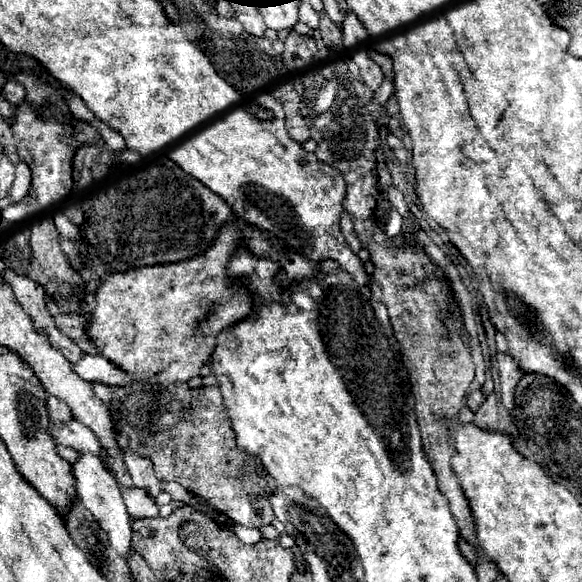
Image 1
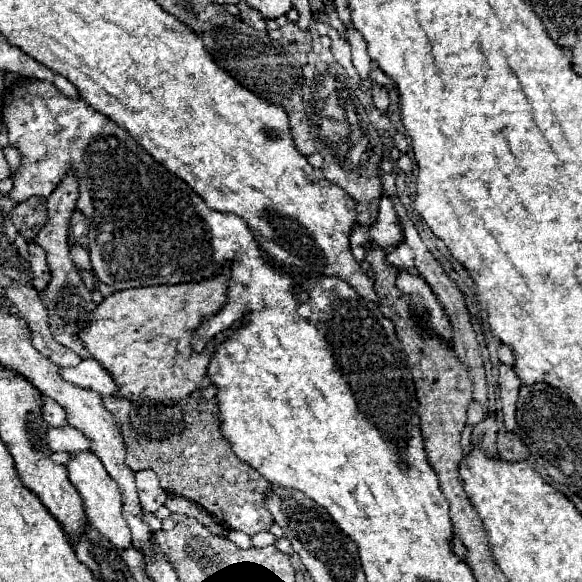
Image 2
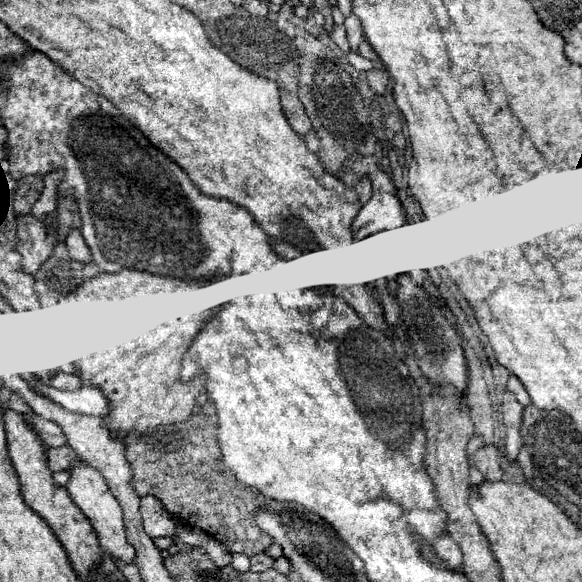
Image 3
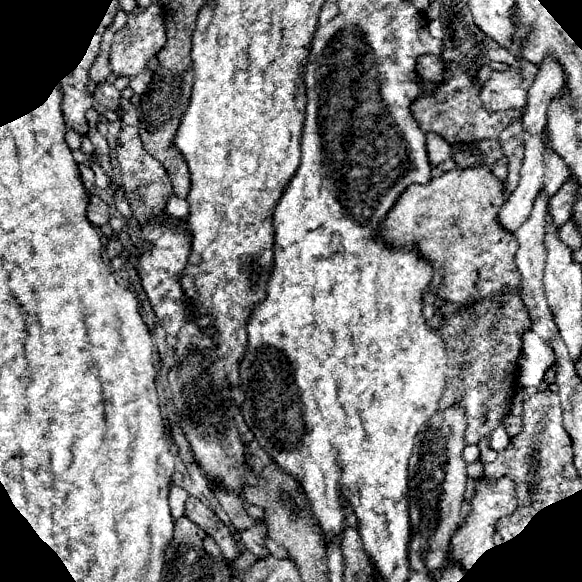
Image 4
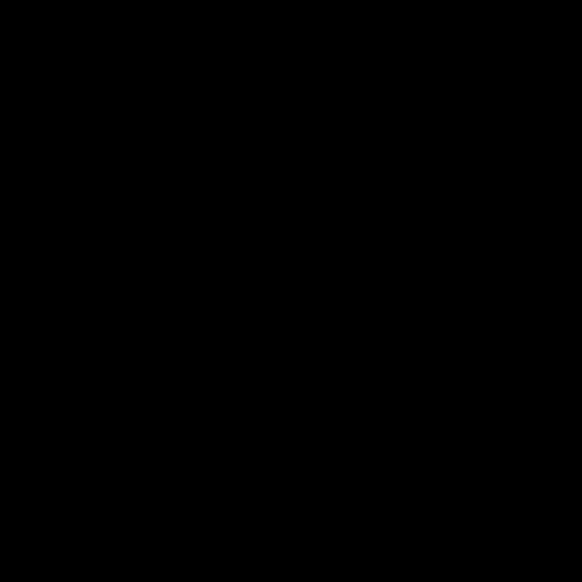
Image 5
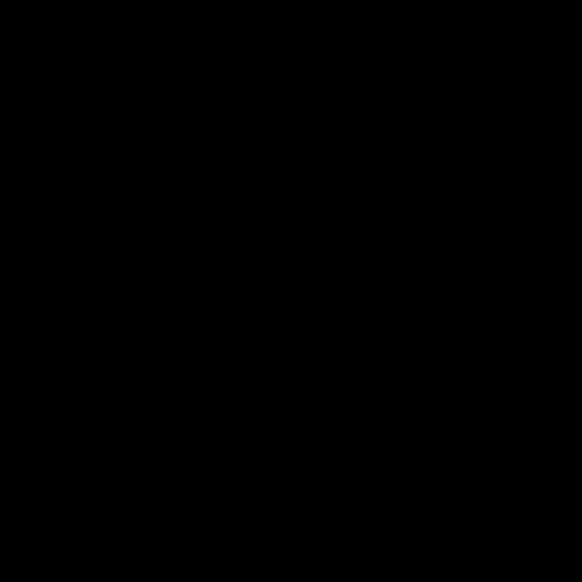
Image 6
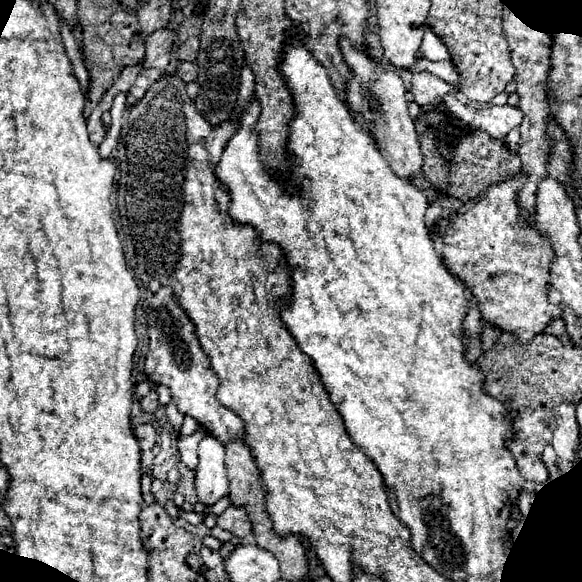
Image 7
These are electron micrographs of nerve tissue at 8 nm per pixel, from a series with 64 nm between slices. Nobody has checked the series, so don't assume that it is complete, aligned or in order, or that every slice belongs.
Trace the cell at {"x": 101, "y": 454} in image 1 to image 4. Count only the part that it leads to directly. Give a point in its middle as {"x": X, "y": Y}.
{"x": 569, "y": 235}

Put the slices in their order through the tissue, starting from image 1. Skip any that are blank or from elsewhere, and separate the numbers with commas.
1, 2, 3, 4, 7

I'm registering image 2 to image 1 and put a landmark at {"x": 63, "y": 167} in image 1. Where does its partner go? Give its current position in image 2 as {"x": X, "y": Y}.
{"x": 54, "y": 148}

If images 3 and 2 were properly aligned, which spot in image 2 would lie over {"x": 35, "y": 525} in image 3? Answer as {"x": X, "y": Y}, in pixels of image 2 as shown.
{"x": 30, "y": 506}

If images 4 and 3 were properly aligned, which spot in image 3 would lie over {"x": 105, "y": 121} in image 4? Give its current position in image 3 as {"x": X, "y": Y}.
{"x": 312, "y": 18}

